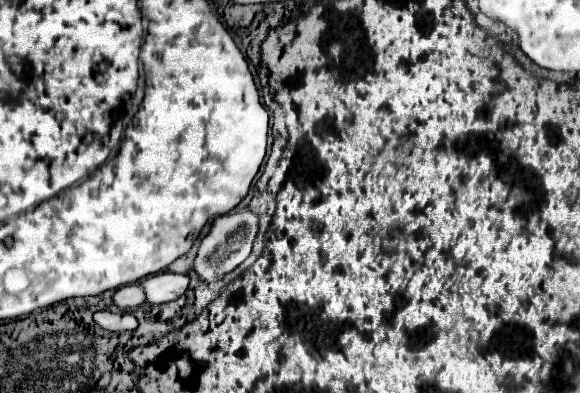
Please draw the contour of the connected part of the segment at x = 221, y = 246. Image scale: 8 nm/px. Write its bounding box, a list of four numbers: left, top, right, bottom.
[193,210,257,284]

